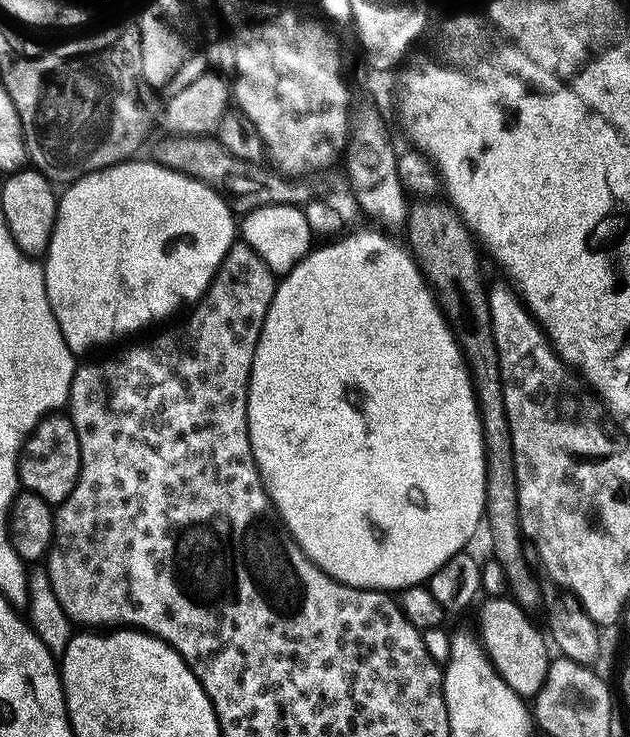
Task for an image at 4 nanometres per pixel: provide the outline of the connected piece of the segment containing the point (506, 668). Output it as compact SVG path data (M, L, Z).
M488 598L485 599L485 604L480 608L480 634L478 634L478 640L484 649L485 656L488 657L488 661L496 668L496 673L502 677L506 682L506 686L510 686L510 690L514 690L522 698L534 698L542 690L542 686L546 682L546 674L548 673L548 665L550 663L550 655L548 656L548 648L550 649L549 641L546 639L544 641L544 636L542 633L536 629L536 624L527 616L529 614L523 607L516 603L512 598Z

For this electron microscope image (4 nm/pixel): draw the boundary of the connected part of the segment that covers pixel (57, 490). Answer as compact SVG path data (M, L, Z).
M49 414L32 432L18 461L21 485L31 495L40 496L47 504L58 506L74 490L80 477L78 434L71 419L64 414Z

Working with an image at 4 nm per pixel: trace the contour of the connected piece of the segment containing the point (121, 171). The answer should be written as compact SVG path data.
M129 158L122 164L103 168L94 174L82 177L81 180L73 180L65 187L68 189L59 197L56 206L56 225L48 243L47 253L43 257L42 267L52 312L56 315L56 321L62 330L62 338L66 338L66 346L70 346L74 354L88 352L91 348L98 347L99 344L108 344L115 336L128 336L131 332L140 332L143 328L148 328L151 324L166 319L171 312L178 311L183 304L195 305L212 285L226 254L231 250L233 244L237 243L238 220L237 217L232 217L232 212L228 209L227 204L229 201L221 193L211 188L209 184L203 184L201 180L195 180L186 174L157 164L151 158L140 159Z

